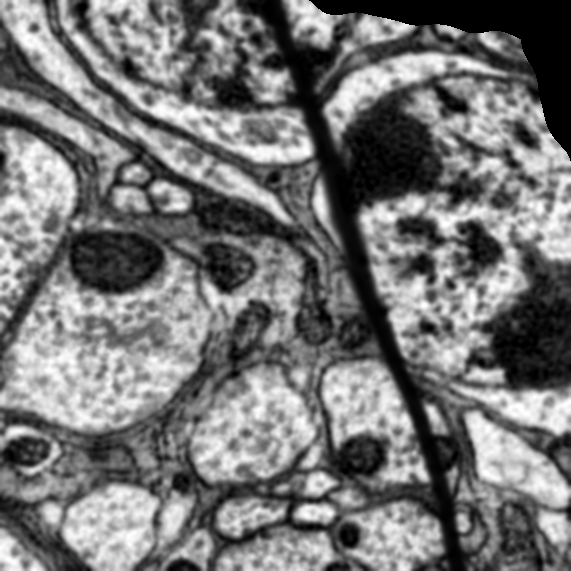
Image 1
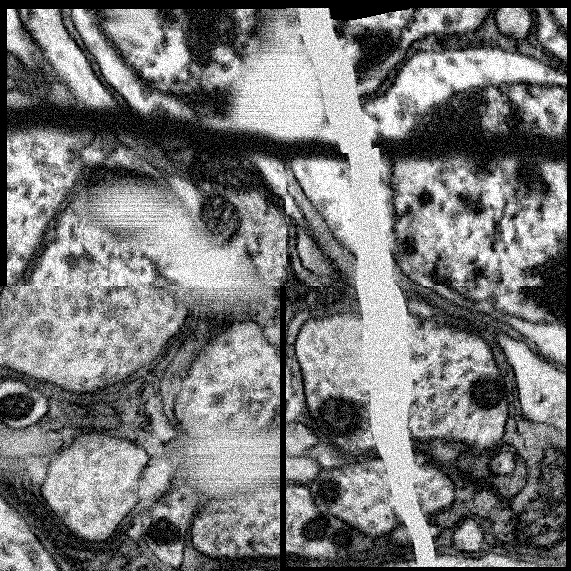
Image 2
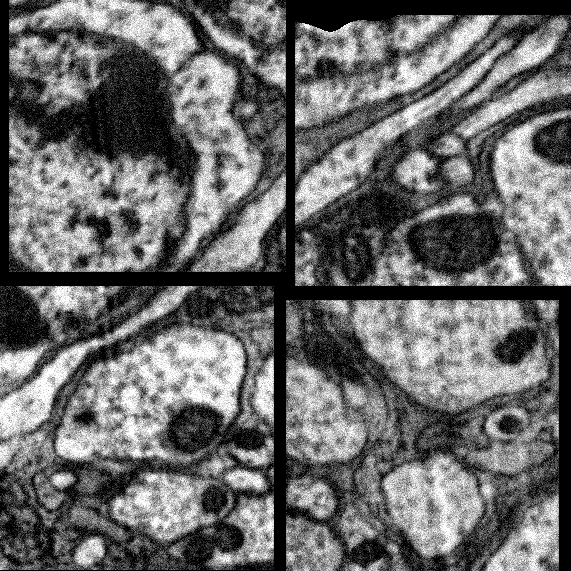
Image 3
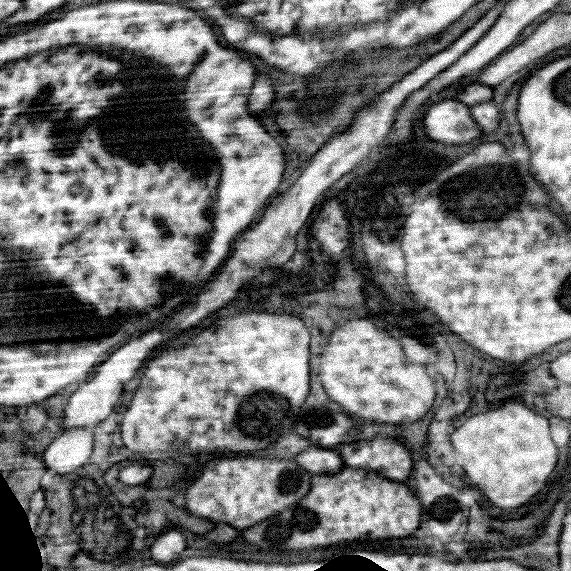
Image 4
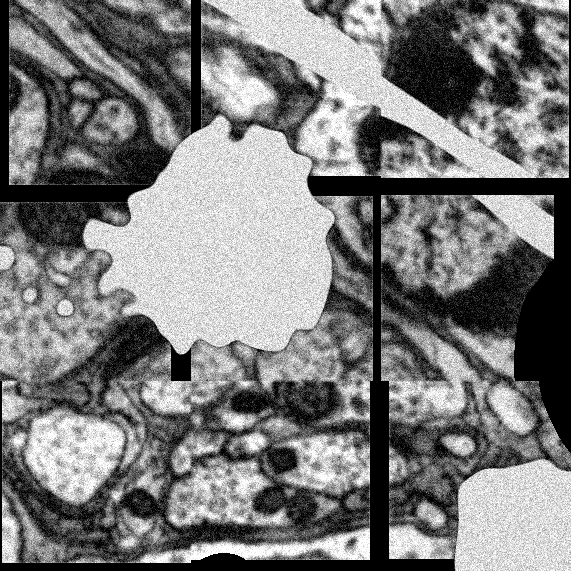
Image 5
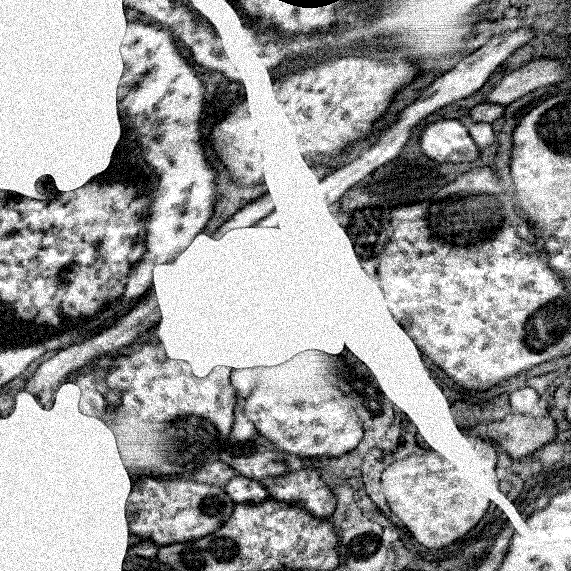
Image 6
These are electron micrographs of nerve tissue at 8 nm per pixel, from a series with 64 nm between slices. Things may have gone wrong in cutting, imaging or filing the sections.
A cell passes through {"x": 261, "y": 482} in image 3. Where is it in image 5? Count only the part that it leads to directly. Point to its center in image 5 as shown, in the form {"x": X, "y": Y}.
{"x": 251, "y": 444}

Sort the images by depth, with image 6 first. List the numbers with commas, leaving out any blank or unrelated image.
6, 5, 4, 3, 2, 1

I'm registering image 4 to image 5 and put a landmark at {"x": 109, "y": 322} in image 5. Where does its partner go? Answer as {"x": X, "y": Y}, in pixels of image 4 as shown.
{"x": 437, "y": 301}

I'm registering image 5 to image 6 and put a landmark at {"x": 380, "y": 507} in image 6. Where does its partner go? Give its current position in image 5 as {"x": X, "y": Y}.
{"x": 128, "y": 466}

